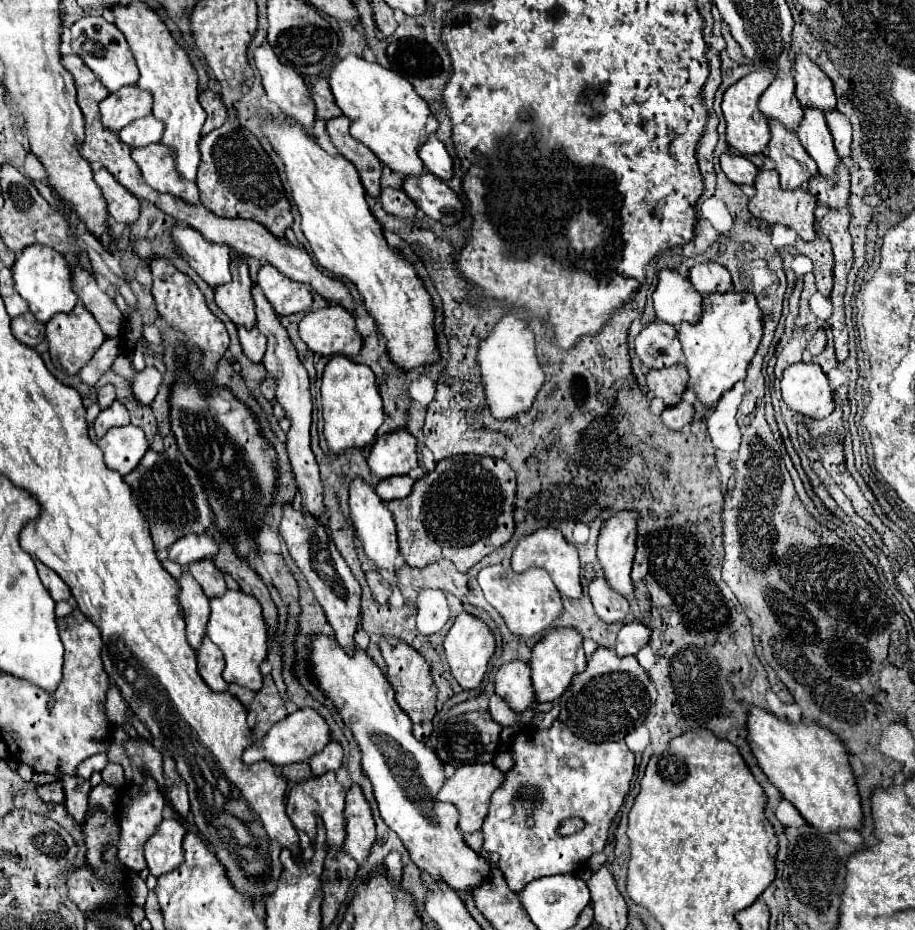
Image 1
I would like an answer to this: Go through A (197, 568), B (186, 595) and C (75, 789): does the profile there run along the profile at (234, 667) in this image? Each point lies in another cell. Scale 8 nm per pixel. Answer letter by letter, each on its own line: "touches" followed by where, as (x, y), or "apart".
A: touches (218, 595)
B: touches (208, 616)
C: apart

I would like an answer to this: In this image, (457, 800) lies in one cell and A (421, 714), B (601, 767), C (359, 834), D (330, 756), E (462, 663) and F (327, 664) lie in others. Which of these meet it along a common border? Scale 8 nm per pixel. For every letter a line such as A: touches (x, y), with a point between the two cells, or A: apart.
A: apart
B: touches (489, 799)
C: apart
D: apart
E: apart
F: touches (451, 804)

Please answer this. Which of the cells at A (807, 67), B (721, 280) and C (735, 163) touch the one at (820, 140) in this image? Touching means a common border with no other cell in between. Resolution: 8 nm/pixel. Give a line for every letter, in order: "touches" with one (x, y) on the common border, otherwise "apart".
A: touches (815, 109)
B: apart
C: apart

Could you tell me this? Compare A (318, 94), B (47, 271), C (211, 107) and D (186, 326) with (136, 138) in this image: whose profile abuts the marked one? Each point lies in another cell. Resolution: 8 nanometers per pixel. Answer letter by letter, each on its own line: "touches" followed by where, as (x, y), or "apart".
A: apart
B: apart
C: apart
D: apart

